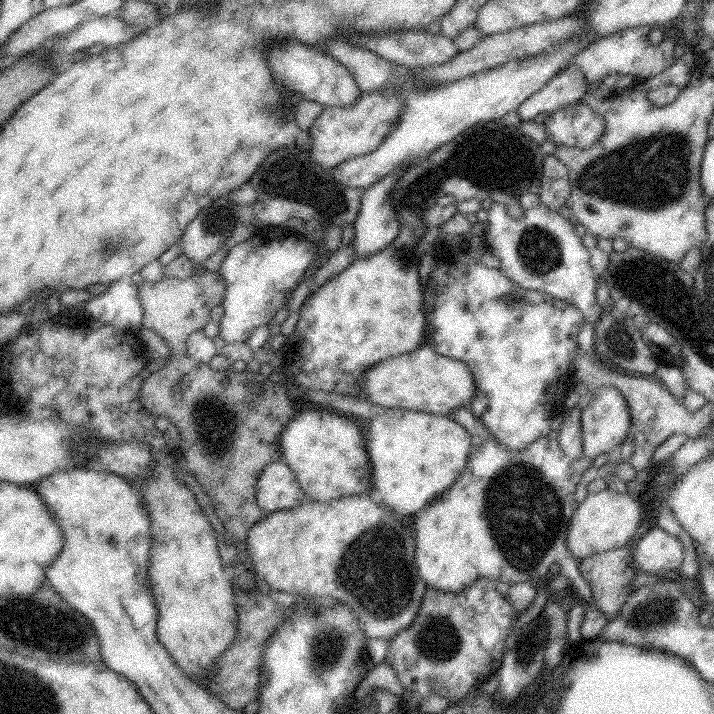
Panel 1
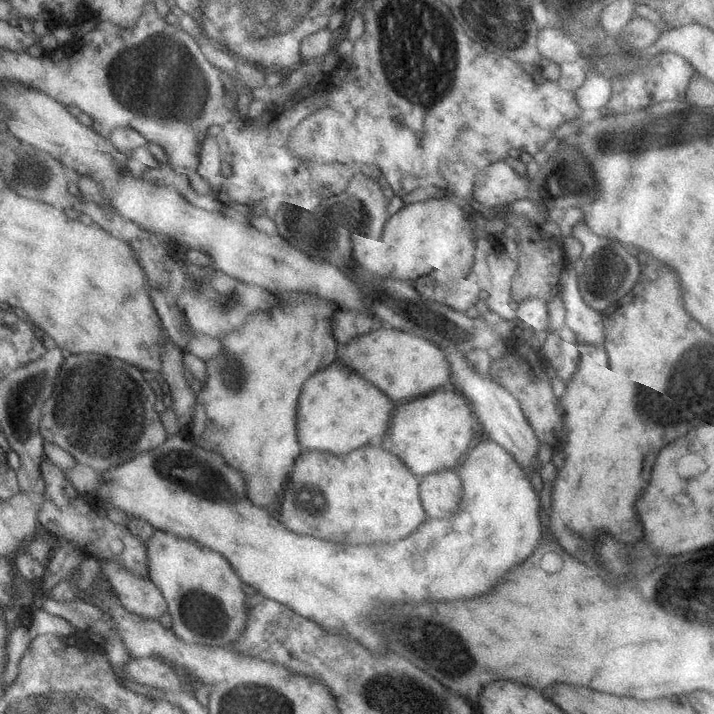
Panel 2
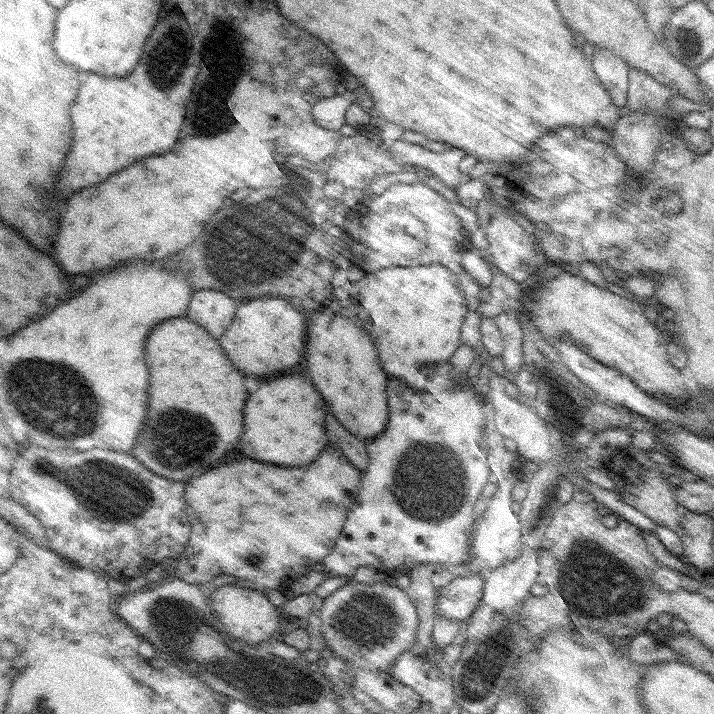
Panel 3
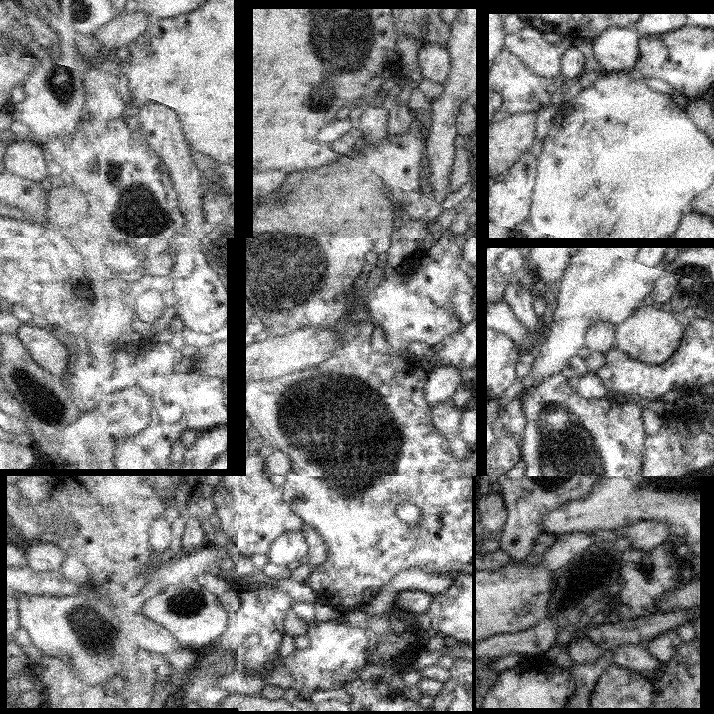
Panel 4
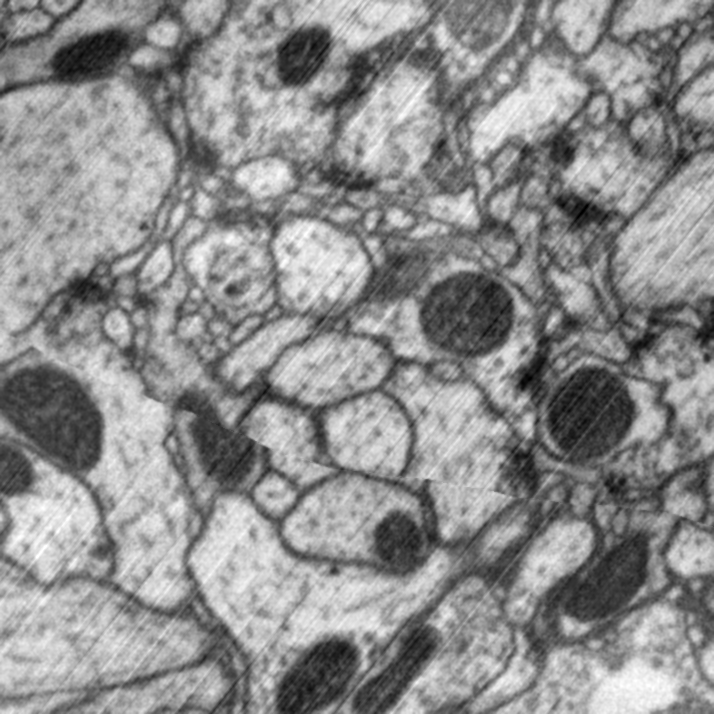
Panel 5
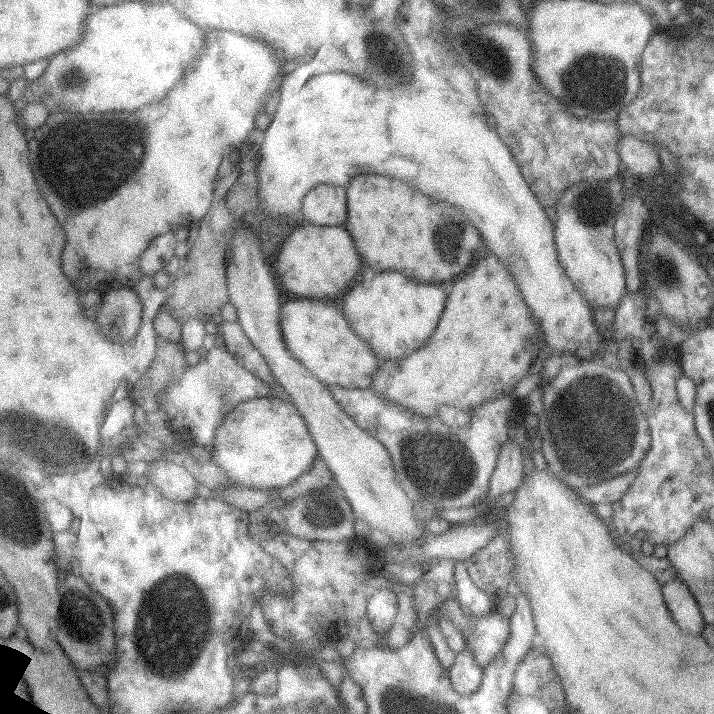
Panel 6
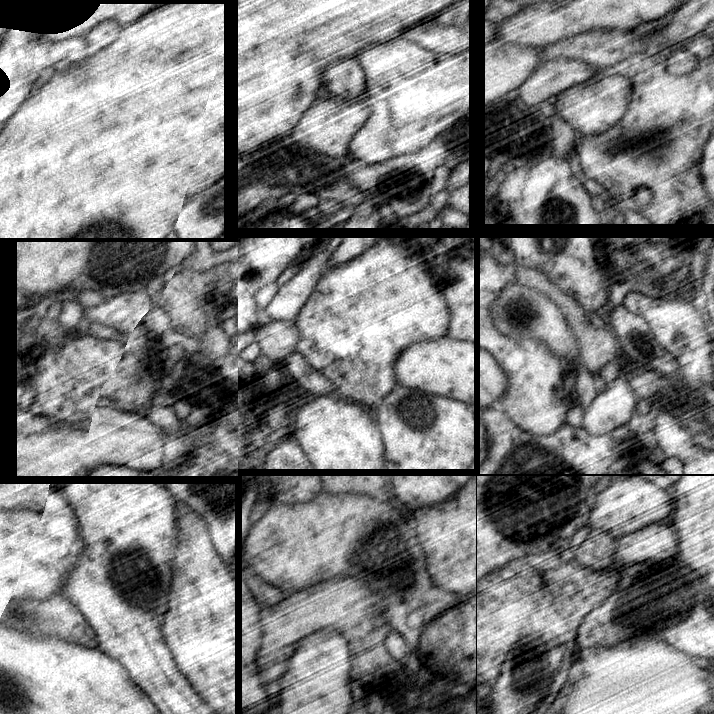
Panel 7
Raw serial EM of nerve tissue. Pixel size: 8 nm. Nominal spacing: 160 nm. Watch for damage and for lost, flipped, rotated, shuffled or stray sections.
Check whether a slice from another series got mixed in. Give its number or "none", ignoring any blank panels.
4

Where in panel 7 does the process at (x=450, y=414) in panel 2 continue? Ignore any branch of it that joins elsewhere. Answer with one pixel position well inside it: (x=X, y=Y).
(x=346, y=448)

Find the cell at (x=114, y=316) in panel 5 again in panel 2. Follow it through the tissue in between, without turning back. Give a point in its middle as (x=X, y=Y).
(x=562, y=351)

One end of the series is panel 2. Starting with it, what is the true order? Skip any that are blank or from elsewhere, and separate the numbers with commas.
2, 6, 5, 3, 1, 7

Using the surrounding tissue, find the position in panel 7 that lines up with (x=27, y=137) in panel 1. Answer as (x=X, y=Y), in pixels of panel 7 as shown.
(x=8, y=153)

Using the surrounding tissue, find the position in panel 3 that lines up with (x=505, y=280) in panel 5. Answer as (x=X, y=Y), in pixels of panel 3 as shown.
(x=474, y=506)

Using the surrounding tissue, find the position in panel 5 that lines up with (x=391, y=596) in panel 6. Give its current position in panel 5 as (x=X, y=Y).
(x=482, y=172)

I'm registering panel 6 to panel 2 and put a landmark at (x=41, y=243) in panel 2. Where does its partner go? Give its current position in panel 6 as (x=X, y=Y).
(x=570, y=603)

